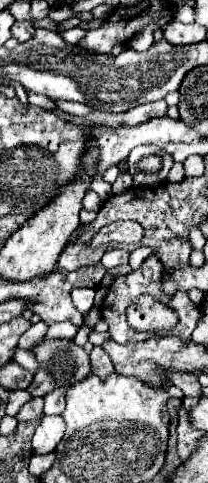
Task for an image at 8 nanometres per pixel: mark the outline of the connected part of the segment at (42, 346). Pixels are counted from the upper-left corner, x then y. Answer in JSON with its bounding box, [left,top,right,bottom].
[26,337,92,397]

